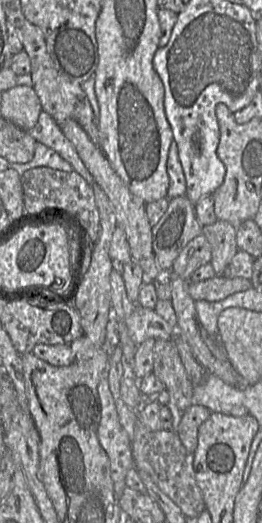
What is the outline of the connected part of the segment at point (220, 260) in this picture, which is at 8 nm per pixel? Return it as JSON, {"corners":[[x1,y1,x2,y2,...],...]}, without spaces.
{"corners":[[218,220,211,225,203,226,202,235,211,245,212,257,210,264,217,275,222,275,224,270,239,251,236,242,237,226]]}

